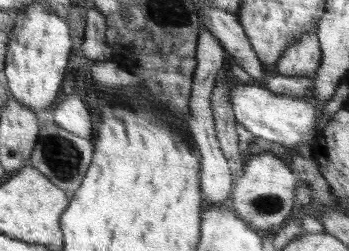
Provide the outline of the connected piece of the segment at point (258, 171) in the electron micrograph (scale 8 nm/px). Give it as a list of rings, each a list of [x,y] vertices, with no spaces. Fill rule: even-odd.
[[[254,152],[242,173],[235,177],[233,187],[234,213],[251,227],[268,230],[290,218],[289,211],[295,205],[295,173],[271,152]]]

